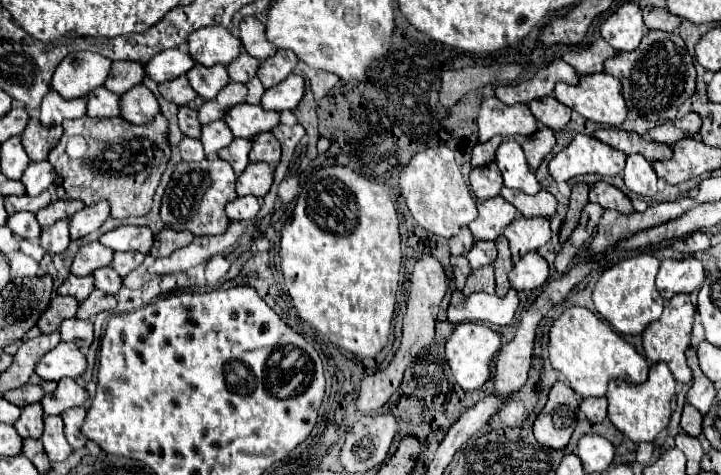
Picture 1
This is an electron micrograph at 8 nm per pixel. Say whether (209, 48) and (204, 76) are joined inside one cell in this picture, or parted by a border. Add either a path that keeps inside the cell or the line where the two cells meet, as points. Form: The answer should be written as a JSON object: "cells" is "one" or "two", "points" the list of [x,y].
{"cells":"two","points":[[196,64],[204,65],[205,67],[217,66],[218,64],[226,66]]}

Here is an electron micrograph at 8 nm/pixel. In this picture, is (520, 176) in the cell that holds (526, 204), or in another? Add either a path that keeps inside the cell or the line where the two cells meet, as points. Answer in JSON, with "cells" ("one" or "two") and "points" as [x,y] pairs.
{"cells":"two","points":[[504,186],[518,189],[529,195],[536,195],[543,189]]}

